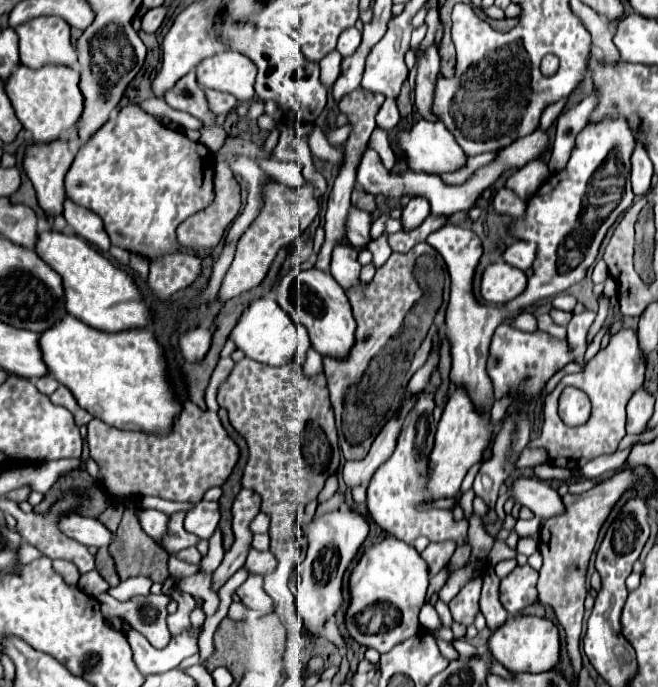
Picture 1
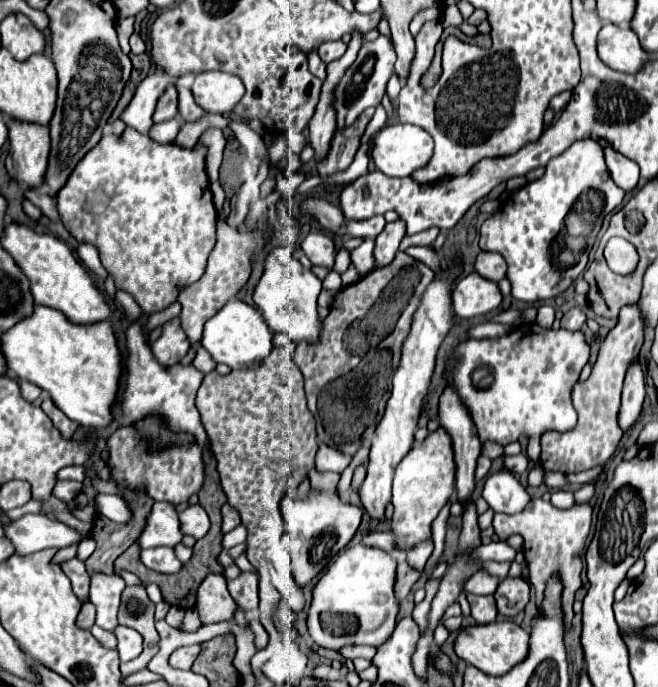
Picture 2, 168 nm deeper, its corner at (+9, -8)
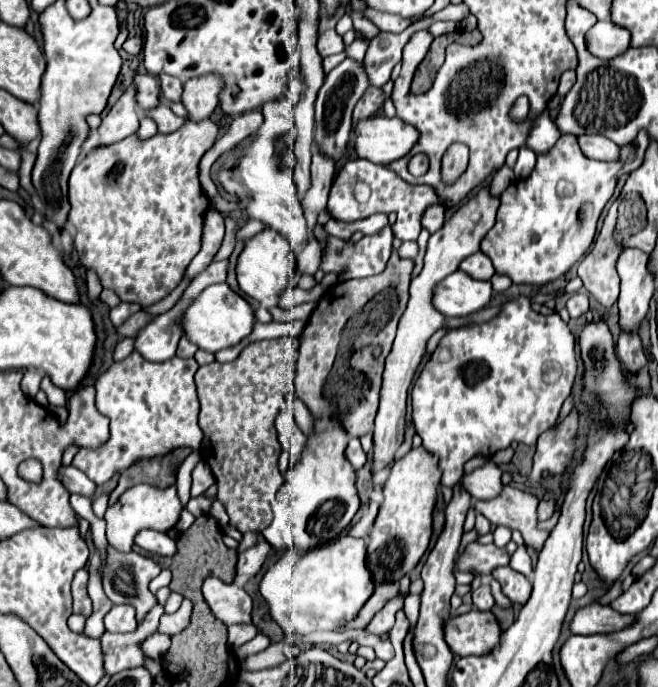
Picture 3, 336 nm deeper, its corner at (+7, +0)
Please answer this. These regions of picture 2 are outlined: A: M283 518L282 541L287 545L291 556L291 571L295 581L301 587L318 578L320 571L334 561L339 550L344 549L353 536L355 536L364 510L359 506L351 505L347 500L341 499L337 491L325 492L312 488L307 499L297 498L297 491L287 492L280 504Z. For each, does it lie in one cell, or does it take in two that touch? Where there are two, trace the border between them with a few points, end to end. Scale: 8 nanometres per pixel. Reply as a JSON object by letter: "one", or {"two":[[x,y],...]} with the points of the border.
{"A":"one"}

